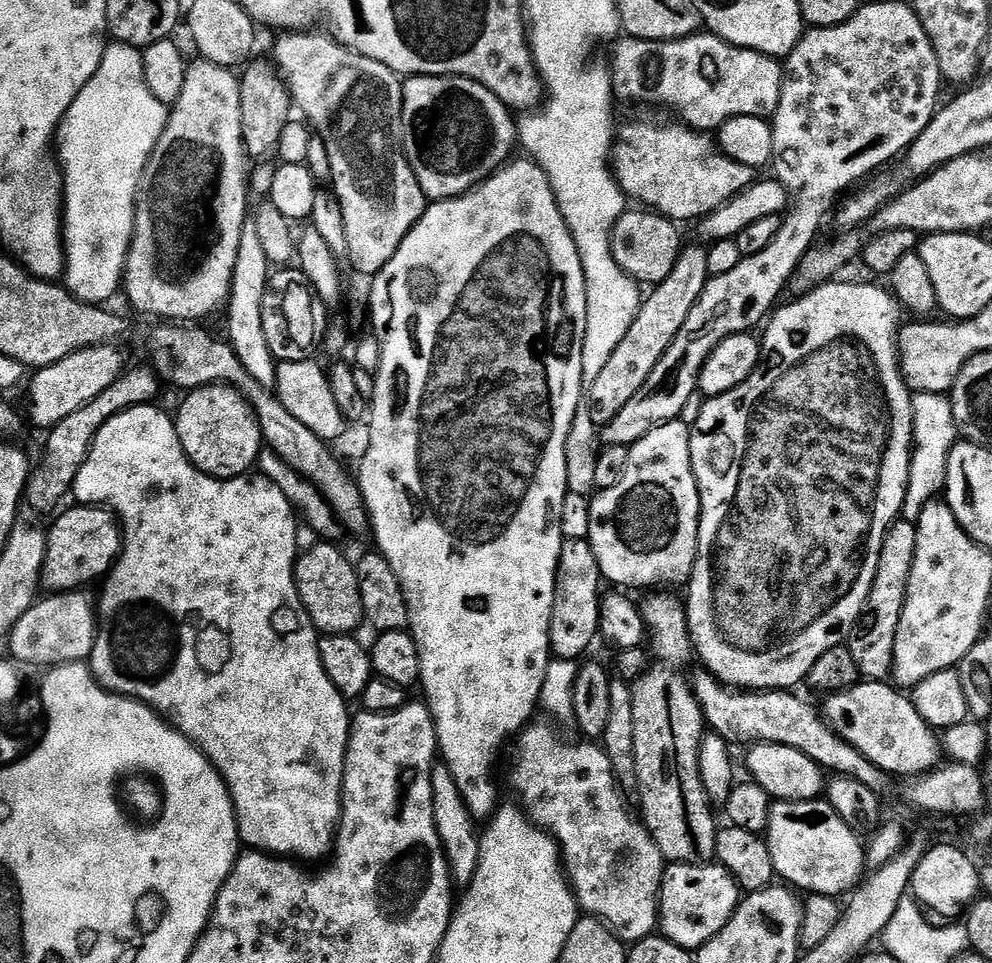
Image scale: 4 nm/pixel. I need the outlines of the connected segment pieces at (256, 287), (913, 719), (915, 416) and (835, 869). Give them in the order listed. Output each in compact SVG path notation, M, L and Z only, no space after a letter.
M245 230L242 242L238 246L238 262L232 275L232 294L226 301L228 310L227 343L232 345L238 362L254 378L269 390L276 386L276 365L278 363L270 350L270 342L266 342L266 330L262 330L262 302L268 289L270 265L268 255L260 241L260 235L255 230Z
M857 682L845 692L829 695L827 700L822 712L828 724L882 771L893 777L919 778L941 767L941 737L920 717L911 699L891 683Z
M918 392L912 396L912 465L908 479L908 493L904 499L903 519L917 521L924 506L935 492L944 486L944 466L948 449L957 443L958 429L952 413L952 401L938 392Z
M824 798L773 803L766 833L779 879L789 880L784 882L793 889L805 888L805 893L833 898L851 893L865 875L866 848L859 838L857 829L846 826Z

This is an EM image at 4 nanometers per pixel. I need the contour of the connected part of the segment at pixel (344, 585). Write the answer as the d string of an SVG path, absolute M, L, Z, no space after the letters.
M316 542L309 552L301 551L296 561L296 589L306 614L310 614L317 633L347 636L365 623L362 594L358 590L356 565L347 560L332 542Z

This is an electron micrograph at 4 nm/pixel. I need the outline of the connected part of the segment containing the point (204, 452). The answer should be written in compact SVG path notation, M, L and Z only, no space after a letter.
M225 382L207 384L204 388L193 388L180 404L180 409L174 412L176 433L182 442L182 450L188 455L191 464L208 476L215 476L218 480L233 480L236 476L243 476L248 468L257 463L262 451L262 437L260 435L260 422L256 412L249 404L247 397L236 387Z

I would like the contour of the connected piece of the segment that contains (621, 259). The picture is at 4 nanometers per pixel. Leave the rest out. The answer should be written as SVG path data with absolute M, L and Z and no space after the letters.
M626 210L618 218L612 228L612 253L614 262L622 266L624 273L641 286L661 284L674 270L674 262L678 262L682 241L677 221L660 215L655 210Z

